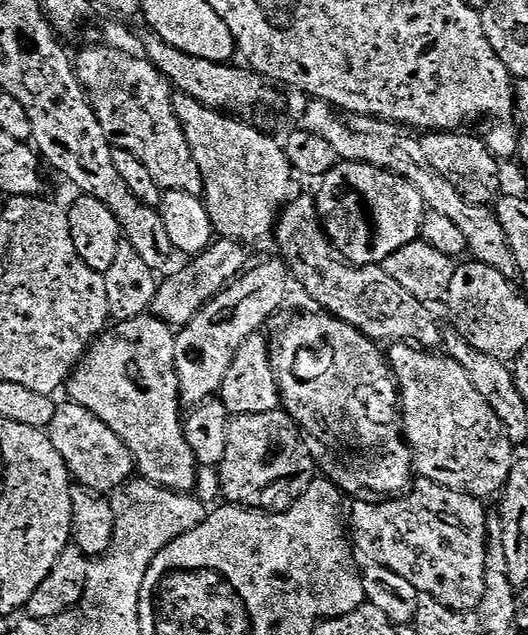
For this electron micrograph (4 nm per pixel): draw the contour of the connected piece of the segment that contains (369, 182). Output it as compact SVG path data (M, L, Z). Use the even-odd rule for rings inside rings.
M341 160L321 178L320 184L319 196L315 198L320 213L331 209L332 201L342 196L355 194L365 200L364 207L369 211L373 229L378 235L375 243L377 256L379 256L379 248L383 248L383 254L389 257L420 237L427 209L424 200L405 179L373 165Z

